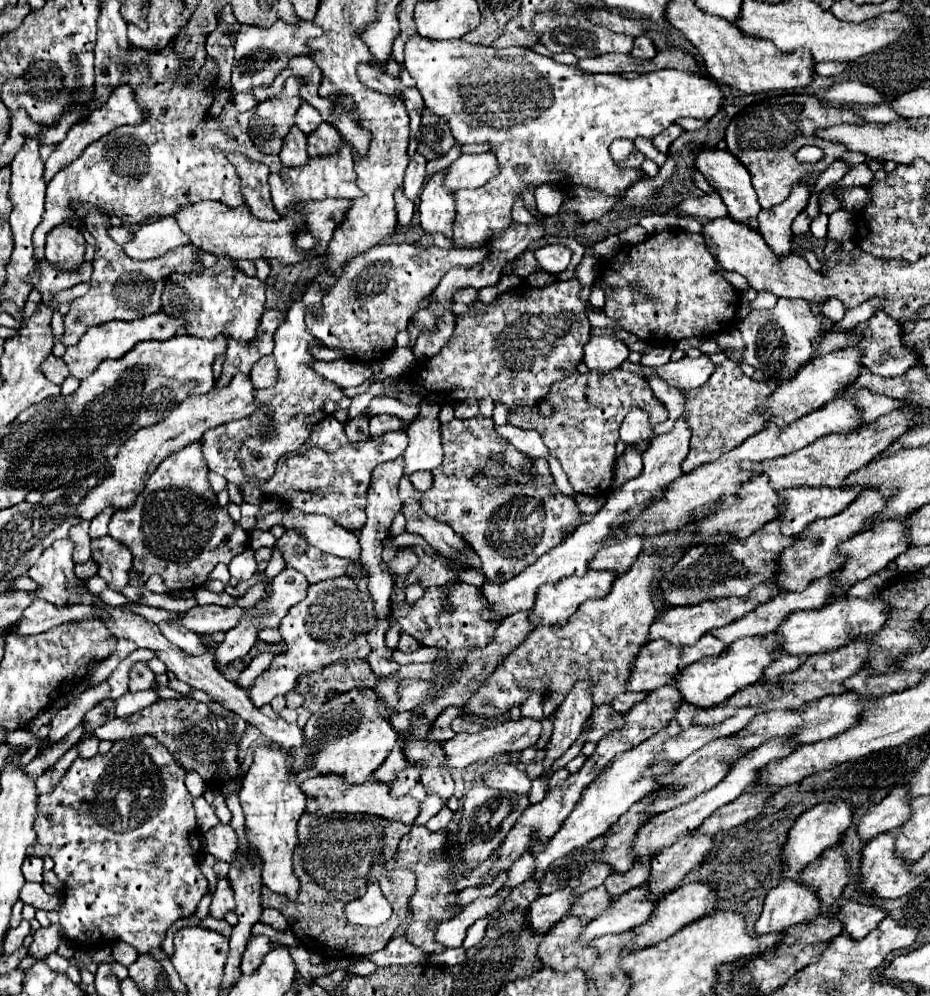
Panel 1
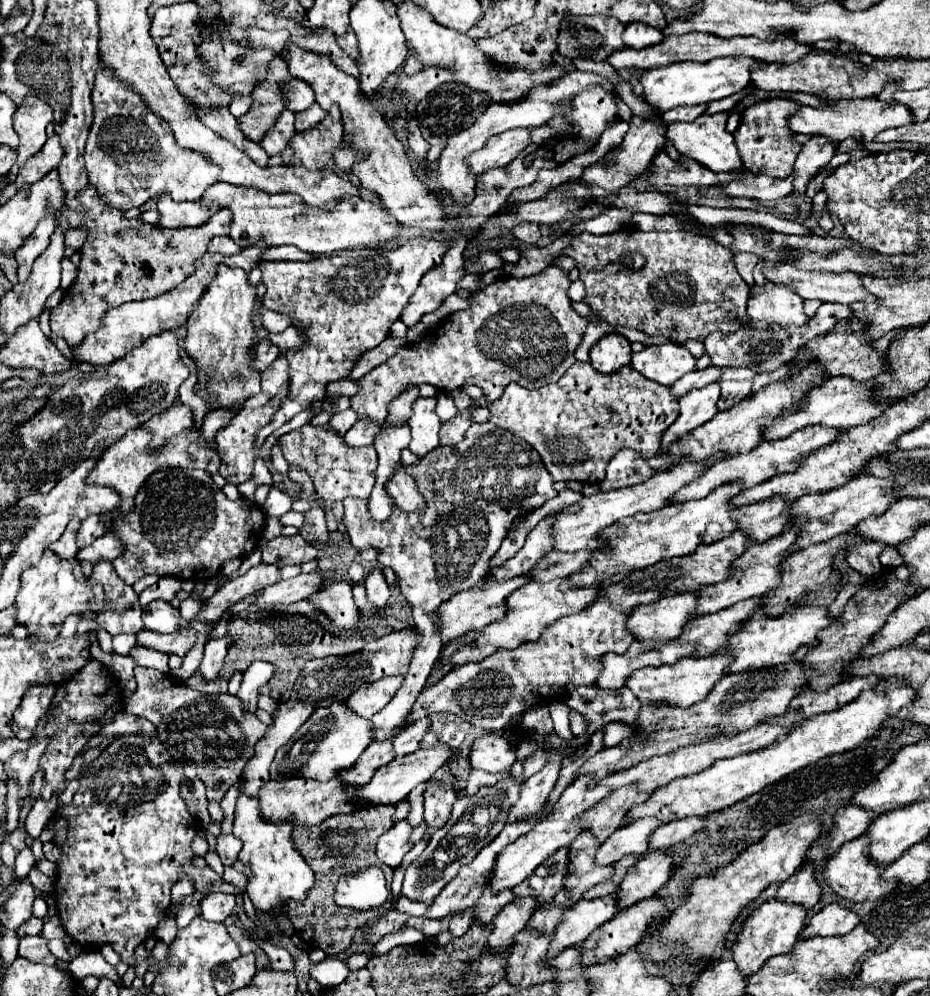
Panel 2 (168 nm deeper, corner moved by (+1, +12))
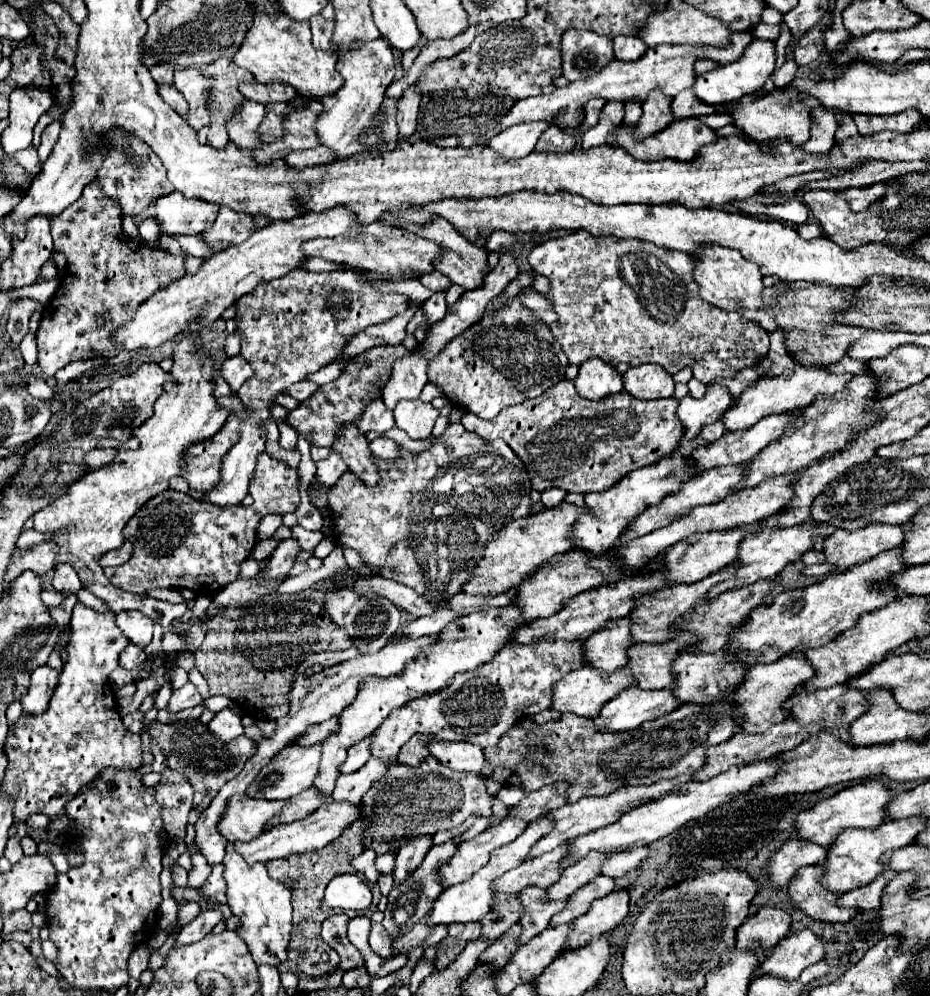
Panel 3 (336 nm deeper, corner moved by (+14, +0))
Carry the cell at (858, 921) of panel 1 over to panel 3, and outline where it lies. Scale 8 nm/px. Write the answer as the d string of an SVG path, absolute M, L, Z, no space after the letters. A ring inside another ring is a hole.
M801 929L785 939L781 939L769 953L769 959L761 963L761 969L757 969L757 975L769 973L769 975L783 975L783 979L797 979L801 971L817 959L823 957L823 941L819 935L815 935L811 929Z

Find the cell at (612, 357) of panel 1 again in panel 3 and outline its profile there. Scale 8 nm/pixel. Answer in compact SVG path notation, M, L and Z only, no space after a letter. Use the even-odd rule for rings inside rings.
M593 357L579 365L575 389L585 399L603 399L605 395L623 391L623 377L615 365Z

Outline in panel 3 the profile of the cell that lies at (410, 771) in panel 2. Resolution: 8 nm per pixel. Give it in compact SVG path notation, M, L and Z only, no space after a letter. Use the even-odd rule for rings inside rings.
M333 801L333 803L325 803L325 807L319 807L313 815L307 815L301 821L293 821L293 823L285 823L285 825L277 825L269 831L265 831L265 835L261 835L261 839L255 839L253 843L237 843L237 851L241 851L241 855L245 855L245 859L249 859L249 863L267 863L271 859L281 859L287 857L291 853L307 853L307 851L315 851L315 849L323 849L325 845L329 845L331 841L335 841L351 823L355 823L357 819L361 819L361 803L349 803L349 801Z

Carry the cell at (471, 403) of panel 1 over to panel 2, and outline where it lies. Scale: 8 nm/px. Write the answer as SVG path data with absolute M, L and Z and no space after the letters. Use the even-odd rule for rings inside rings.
M440 393L438 395L438 417L440 419L450 419L458 413L458 409L454 407L454 401L450 395L444 395Z

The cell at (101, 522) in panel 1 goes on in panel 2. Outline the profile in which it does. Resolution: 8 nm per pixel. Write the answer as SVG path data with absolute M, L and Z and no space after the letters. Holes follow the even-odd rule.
M92 515L92 517L88 517L82 525L80 525L80 529L78 529L78 547L82 549L82 547L86 547L86 545L90 545L94 539L98 539L102 533L108 533L104 527L102 527L102 523L100 523L100 517L98 515Z

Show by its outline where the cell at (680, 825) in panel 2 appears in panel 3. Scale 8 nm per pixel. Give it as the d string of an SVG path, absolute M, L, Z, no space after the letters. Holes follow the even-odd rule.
M641 845L641 847L633 847L621 853L613 853L607 861L605 867L601 867L601 873L605 875L613 875L613 877L623 877L625 873L629 873L631 869L639 867L639 863L649 855L649 845Z

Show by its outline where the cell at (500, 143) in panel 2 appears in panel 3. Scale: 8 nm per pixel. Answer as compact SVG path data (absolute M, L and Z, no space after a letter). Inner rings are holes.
M519 123L495 135L489 147L503 159L519 159L533 151L539 135L549 127L549 123Z

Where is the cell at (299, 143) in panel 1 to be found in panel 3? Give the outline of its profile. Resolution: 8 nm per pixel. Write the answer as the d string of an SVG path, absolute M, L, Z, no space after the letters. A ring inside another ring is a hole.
M245 99L241 115L237 115L237 119L229 119L227 123L231 143L235 143L243 151L261 149L265 145L265 141L259 137L259 125L263 117L265 117L265 107L261 103Z

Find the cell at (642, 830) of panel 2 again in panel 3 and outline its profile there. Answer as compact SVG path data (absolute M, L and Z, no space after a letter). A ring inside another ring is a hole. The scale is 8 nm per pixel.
M591 851L587 857L579 859L575 865L567 867L567 871L563 871L561 879L553 887L549 887L549 897L565 899L565 897L573 895L579 887L593 881L601 873L601 865L607 861L607 857L609 855L605 855L605 853Z

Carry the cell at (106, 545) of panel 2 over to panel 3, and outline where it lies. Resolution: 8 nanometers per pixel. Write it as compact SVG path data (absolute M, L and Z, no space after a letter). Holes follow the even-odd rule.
M125 541L123 547L119 547L119 549L115 549L115 551L109 551L109 553L105 553L103 557L99 557L99 565L101 565L101 567L121 565L121 563L125 563L125 561L131 557L131 553L133 553L133 547L131 547L129 541Z

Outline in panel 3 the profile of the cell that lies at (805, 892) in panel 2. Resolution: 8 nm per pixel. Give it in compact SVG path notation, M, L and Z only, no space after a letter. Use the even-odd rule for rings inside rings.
M775 905L763 907L737 929L735 947L749 947L749 943L765 943L765 947L773 947L789 935L789 927L791 913L787 909Z

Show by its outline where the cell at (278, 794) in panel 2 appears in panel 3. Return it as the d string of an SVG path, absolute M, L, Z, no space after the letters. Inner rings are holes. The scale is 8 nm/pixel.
M233 795L229 799L229 811L221 819L221 831L233 843L247 843L263 833L263 827L277 817L287 801L251 799L249 795Z

